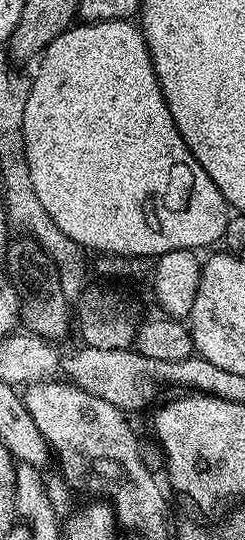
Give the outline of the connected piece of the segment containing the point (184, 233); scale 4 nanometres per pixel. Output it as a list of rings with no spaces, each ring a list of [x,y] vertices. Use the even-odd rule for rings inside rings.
[[[116,20],[114,22],[89,22],[72,25],[57,40],[53,40],[45,53],[38,59],[39,71],[30,79],[31,91],[28,103],[25,104],[24,140],[25,159],[28,160],[29,180],[32,181],[37,199],[45,212],[53,218],[53,223],[70,240],[86,251],[100,250],[103,256],[118,256],[120,259],[148,258],[154,260],[165,252],[178,250],[202,251],[202,246],[222,243],[223,233],[227,227],[229,207],[221,196],[217,184],[209,180],[209,172],[197,164],[193,152],[185,144],[181,132],[177,132],[177,124],[173,124],[173,116],[169,116],[169,108],[165,96],[161,92],[161,84],[157,80],[157,72],[153,68],[151,49],[142,29],[134,21]]]

